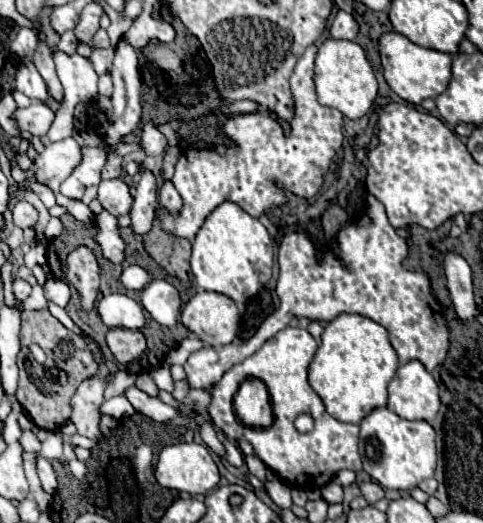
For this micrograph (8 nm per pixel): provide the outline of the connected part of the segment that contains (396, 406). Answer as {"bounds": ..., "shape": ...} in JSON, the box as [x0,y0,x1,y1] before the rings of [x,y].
{"bounds":[388,361,438,421],"shape":[[[420,361],[400,365],[388,385],[388,409],[402,419],[432,421],[438,413],[438,383]]]}

